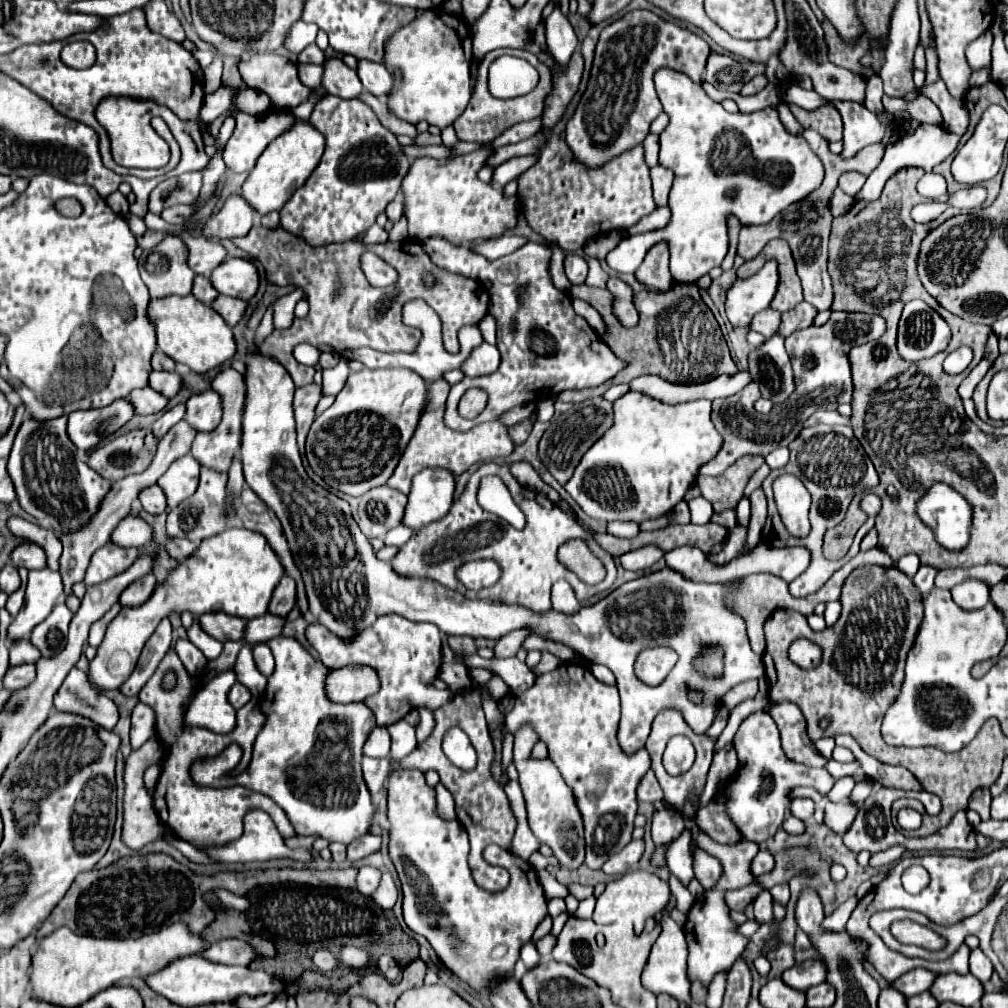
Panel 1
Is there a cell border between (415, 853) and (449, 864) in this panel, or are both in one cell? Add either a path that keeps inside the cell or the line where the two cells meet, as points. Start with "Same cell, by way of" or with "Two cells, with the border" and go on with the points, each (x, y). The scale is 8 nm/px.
Same cell, by way of (430, 869)

